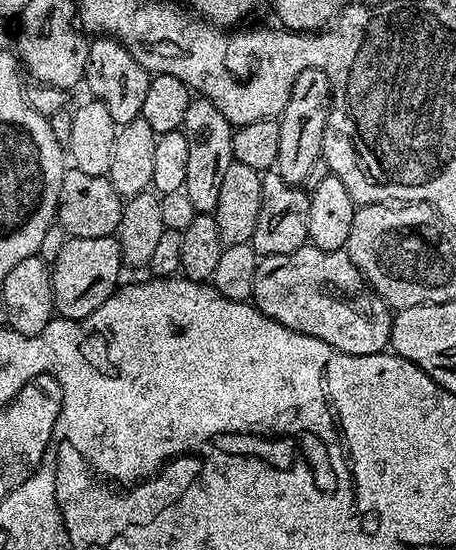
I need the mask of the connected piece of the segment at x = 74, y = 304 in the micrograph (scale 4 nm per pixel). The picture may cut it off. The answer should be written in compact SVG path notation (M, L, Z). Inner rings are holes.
M114 236L69 237L64 250L60 250L60 258L56 258L50 270L57 315L64 320L86 320L88 314L104 306L111 294L118 291L123 279L122 272L124 273L122 251Z

